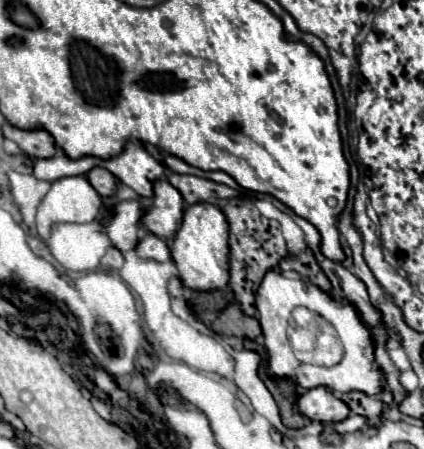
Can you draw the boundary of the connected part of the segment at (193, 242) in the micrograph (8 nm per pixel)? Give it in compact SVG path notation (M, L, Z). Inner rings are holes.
M209 202L187 206L169 250L185 288L199 292L227 288L227 220L223 218L221 208Z

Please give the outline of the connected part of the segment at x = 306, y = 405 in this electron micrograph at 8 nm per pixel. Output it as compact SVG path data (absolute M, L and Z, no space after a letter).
M311 388L295 398L293 402L295 410L309 420L317 420L323 424L341 422L347 418L349 410L345 402L341 402L335 394L331 394L327 388Z

